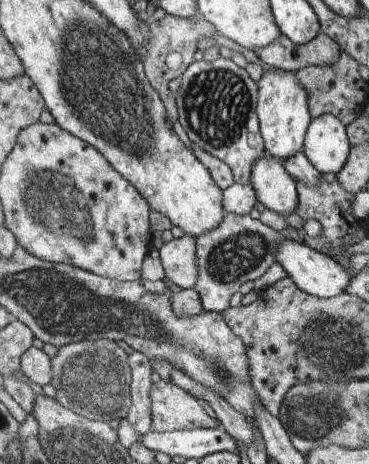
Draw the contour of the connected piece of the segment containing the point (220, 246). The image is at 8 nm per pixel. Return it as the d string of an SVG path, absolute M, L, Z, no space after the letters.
M227 213L215 230L197 237L198 279L194 289L200 294L204 310L218 313L227 310L231 296L239 290L241 284L260 277L276 261L277 247L285 239L291 239L291 236L285 237L283 233L249 214L239 216Z

